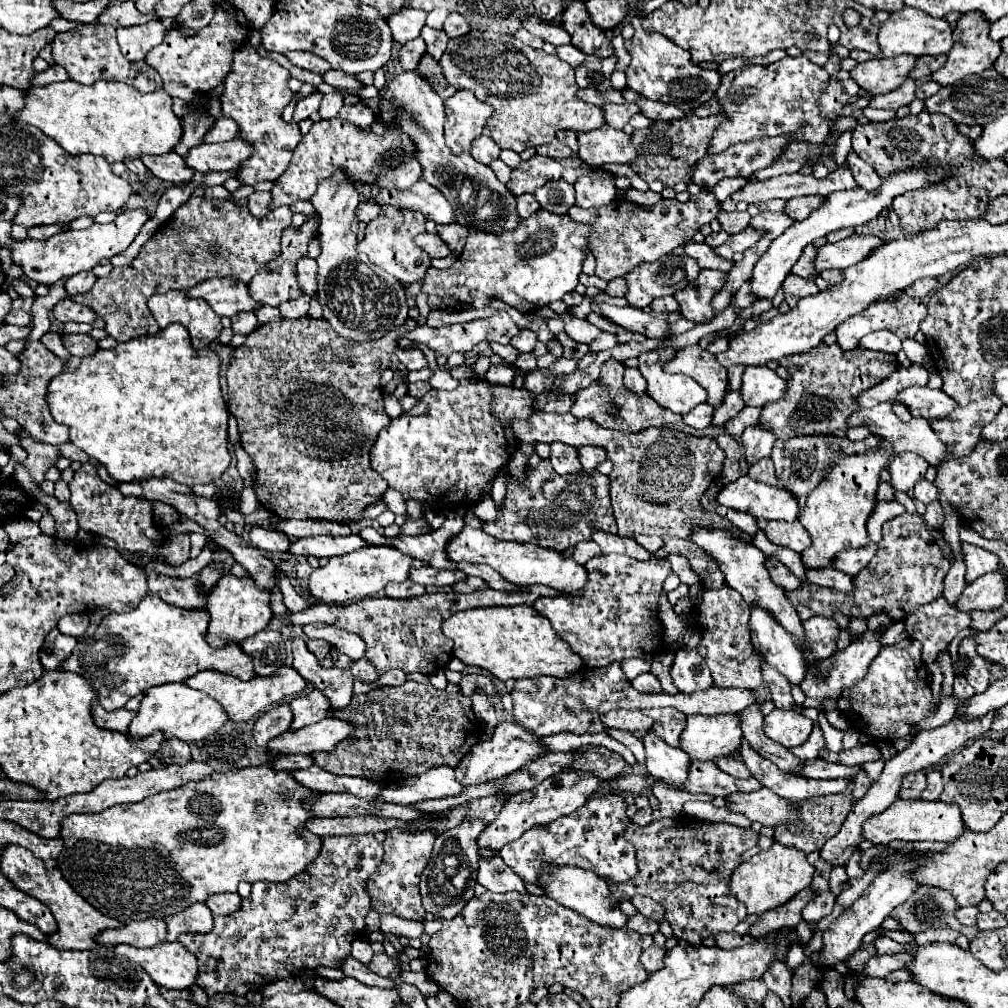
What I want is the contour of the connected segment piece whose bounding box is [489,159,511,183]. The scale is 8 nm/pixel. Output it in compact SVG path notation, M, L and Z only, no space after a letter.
M497 159L495 163L491 163L489 167L493 169L493 173L497 175L497 179L499 179L501 183L507 183L507 181L509 181L509 177L511 177L511 167L507 167L501 159Z

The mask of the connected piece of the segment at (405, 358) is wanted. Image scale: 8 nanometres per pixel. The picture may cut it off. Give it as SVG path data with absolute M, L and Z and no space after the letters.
M397 347L395 354L397 359L407 367L407 371L415 371L415 369L423 369L427 365L427 359L423 355L423 351L418 348L403 349Z

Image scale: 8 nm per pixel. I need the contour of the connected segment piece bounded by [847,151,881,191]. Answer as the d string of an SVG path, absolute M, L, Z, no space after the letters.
M853 151L847 155L847 167L853 173L857 185L865 187L867 191L873 191L881 185L881 177L875 173L875 169L869 163L861 161L861 157L857 157Z

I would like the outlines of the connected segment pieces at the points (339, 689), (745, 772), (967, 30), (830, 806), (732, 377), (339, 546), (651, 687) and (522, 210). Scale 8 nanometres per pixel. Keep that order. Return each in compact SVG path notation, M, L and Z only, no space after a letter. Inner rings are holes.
M293 639L293 667L297 673L301 673L303 679L315 685L329 701L331 707L345 707L351 701L353 695L353 681L349 669L337 669L337 667L323 667L319 661L311 655L311 651L305 647L303 639Z
M731 755L729 757L721 757L715 763L717 763L717 767L721 771L725 771L725 773L737 777L737 779L749 779L751 777L751 771L745 767L745 763L739 761L739 759L735 759L735 757L731 757Z
M963 15L957 21L957 25L953 29L953 41L955 41L953 47L947 53L947 63L939 71L931 73L931 81L939 83L943 87L945 85L953 85L955 81L959 81L959 79L963 79L967 75L983 73L985 69L993 67L995 59L1001 55L999 43L989 39L989 25L985 23L985 19L977 19L977 15Z
M853 777L847 779L849 787L843 793L837 795L825 795L825 797L813 797L813 799L805 799L805 801L797 801L793 805L797 805L797 823L781 823L777 825L773 831L773 839L785 847L795 847L803 853L813 853L819 851L843 825L847 813L851 811L855 799L853 799Z
M729 367L729 369L727 369L727 377L729 377L727 393L739 389L739 385L741 385L741 371L745 371L745 367Z
M347 535L347 537L305 537L305 539L295 539L289 545L289 553L293 555L303 555L303 557L333 557L341 553L349 553L355 549L367 547L367 543L359 535Z
M641 673L641 675L637 675L637 677L631 681L631 685L633 685L637 691L643 691L643 693L661 693L661 691L663 691L661 685L659 685L659 681L657 681L657 677L651 675L651 673Z
M523 193L523 195L517 195L515 197L517 201L517 213L519 217L525 217L525 215L533 215L533 211L537 211L537 201L533 199L531 193Z

